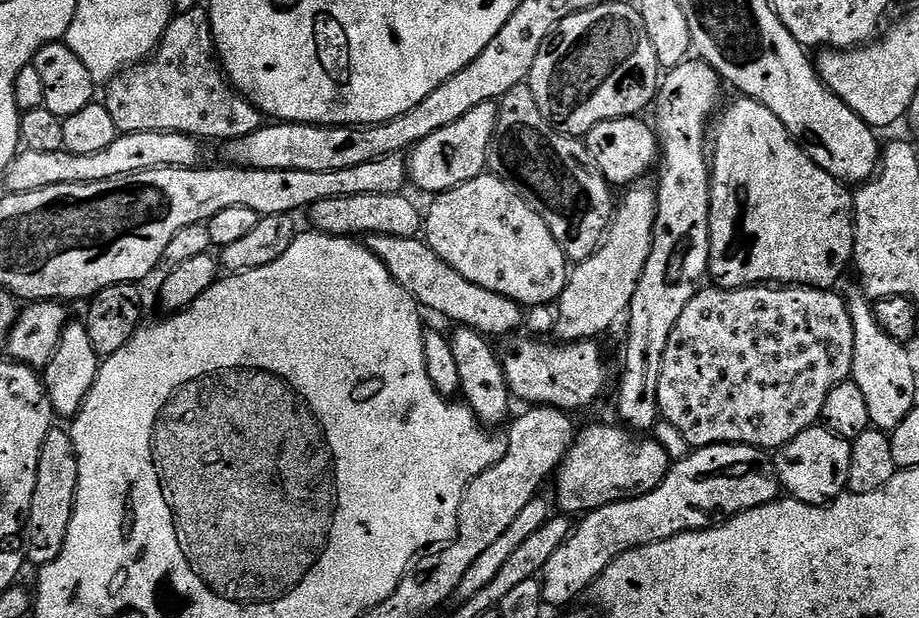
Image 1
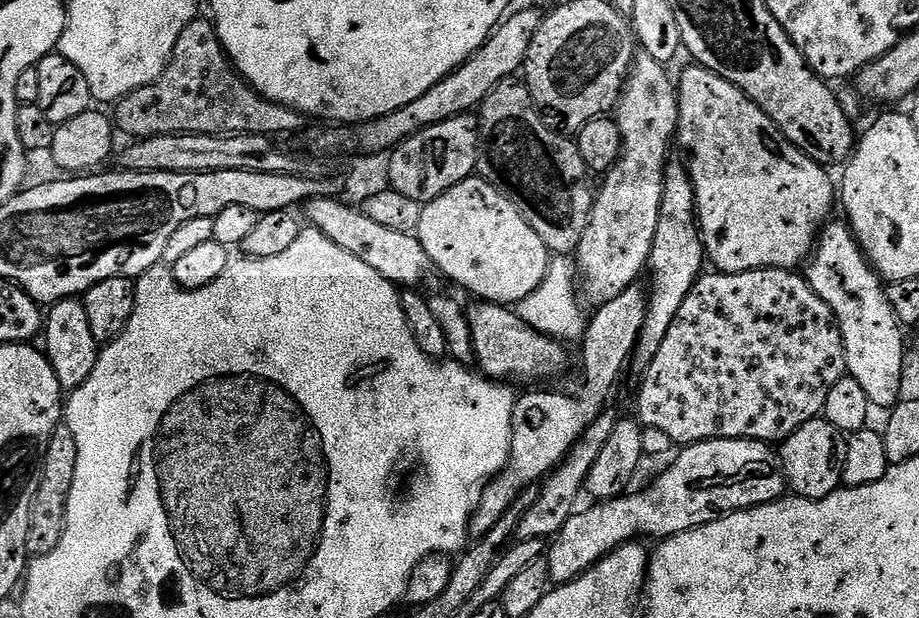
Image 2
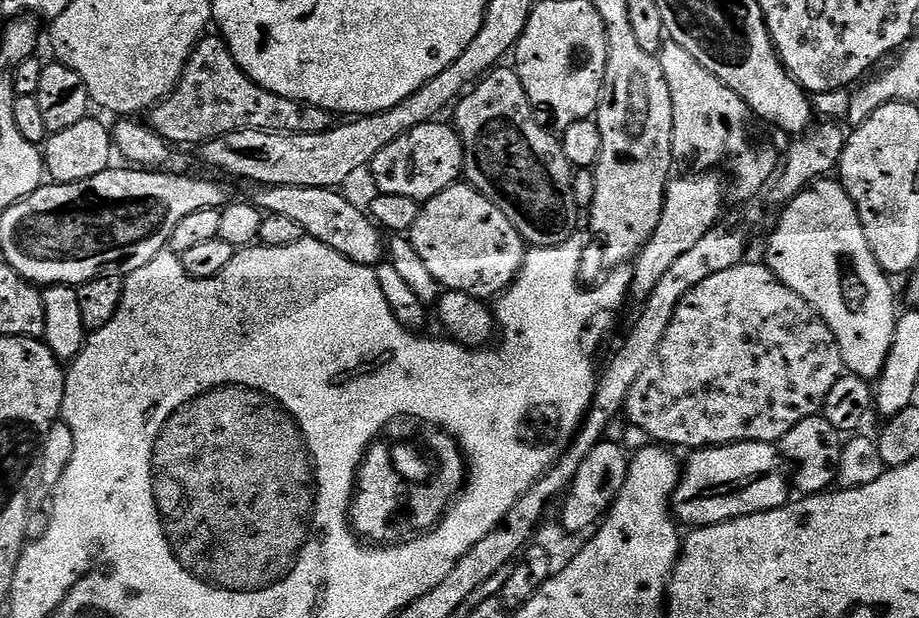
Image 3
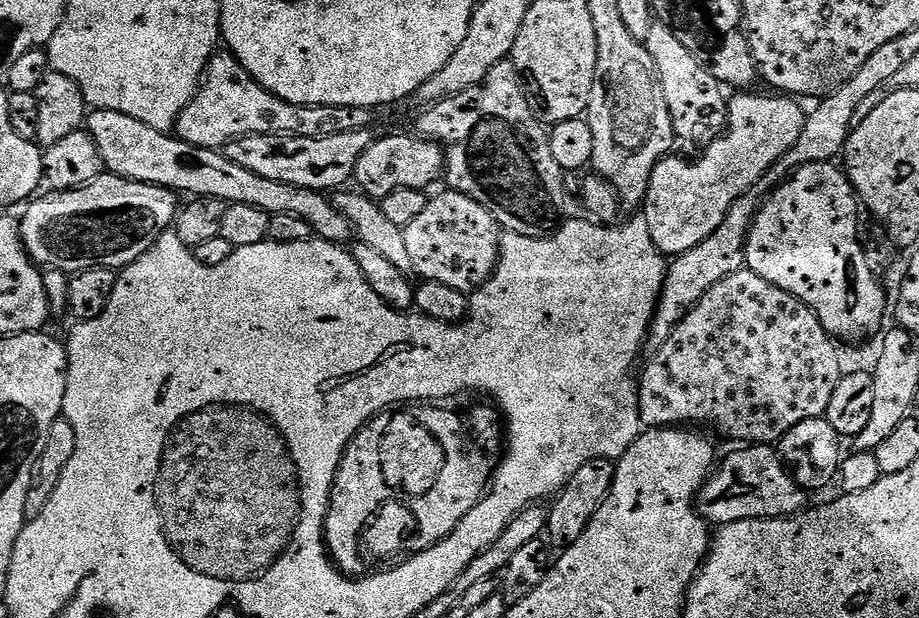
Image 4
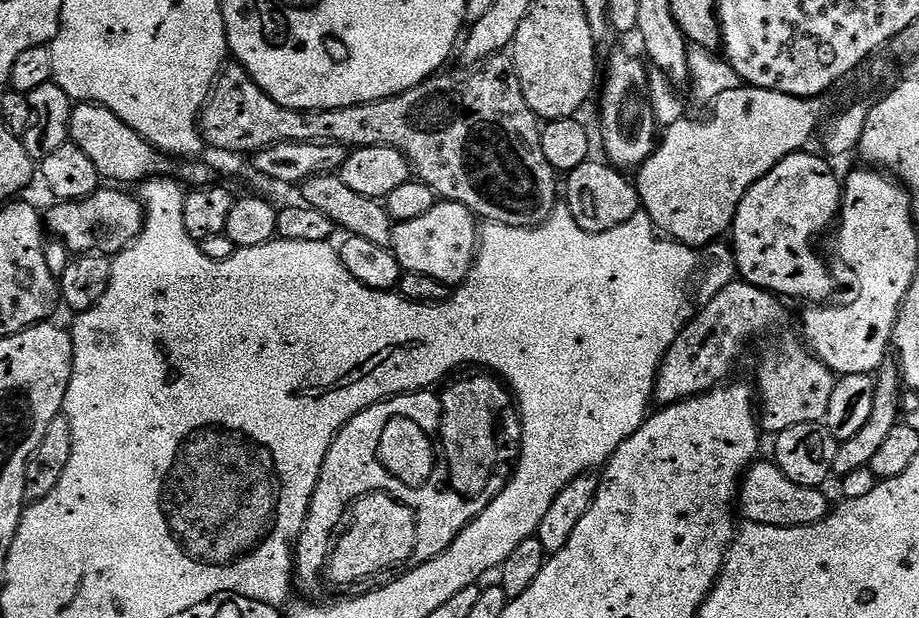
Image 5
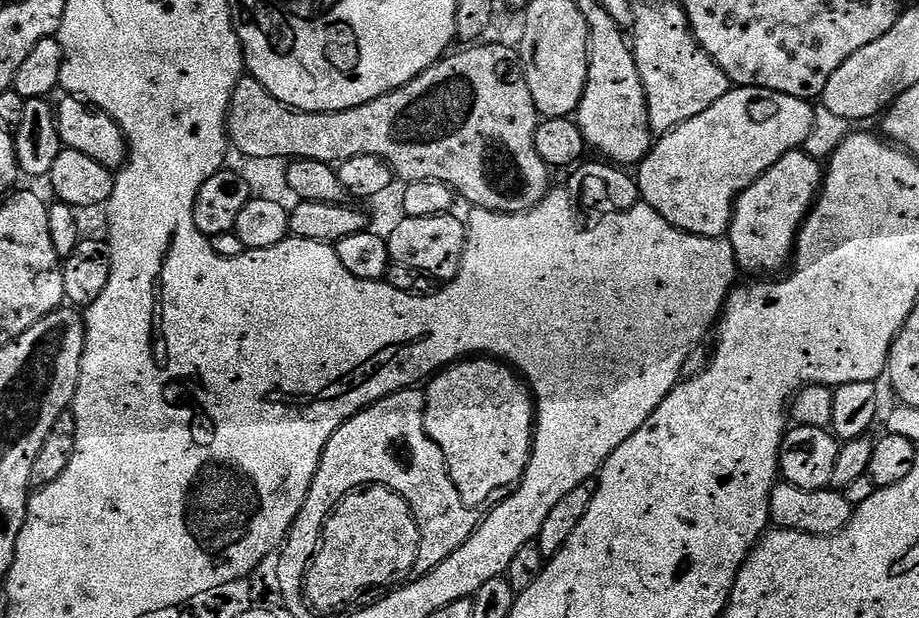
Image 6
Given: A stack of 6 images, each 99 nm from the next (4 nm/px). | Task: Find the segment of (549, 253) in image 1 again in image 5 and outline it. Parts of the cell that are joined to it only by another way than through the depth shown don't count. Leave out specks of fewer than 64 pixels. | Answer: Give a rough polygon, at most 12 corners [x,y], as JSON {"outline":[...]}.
{"outline":[[446,200],[392,229],[404,272],[459,286],[476,263],[470,209]]}

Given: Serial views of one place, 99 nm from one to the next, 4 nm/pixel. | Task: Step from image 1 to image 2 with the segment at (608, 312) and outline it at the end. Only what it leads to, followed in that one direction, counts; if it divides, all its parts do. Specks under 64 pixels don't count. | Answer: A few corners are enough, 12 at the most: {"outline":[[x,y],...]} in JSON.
{"outline":[[637,55],[620,156],[574,253],[599,306],[645,275],[680,117],[669,69]]}

